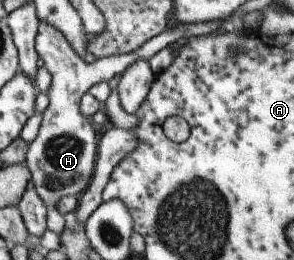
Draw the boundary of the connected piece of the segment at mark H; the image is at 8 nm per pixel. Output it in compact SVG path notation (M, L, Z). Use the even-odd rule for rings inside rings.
M218 19L212 23L188 23L188 25L175 25L166 28L158 35L151 37L138 49L134 49L126 55L113 55L105 58L95 59L92 63L85 63L80 55L70 47L66 37L54 29L48 23L38 21L36 35L34 36L34 49L37 56L42 59L43 67L51 76L49 89L45 92L48 98L48 106L42 112L42 120L38 135L27 145L24 161L31 174L33 191L41 199L45 208L45 227L60 234L64 229L64 219L58 212L58 201L65 196L78 197L86 190L90 182L97 155L98 139L90 125L90 120L83 119L79 113L80 99L88 92L88 89L99 82L106 81L114 83L115 80L128 67L128 63L136 59L148 61L155 53L163 47L168 47L180 37L196 37L208 35L218 29L226 19Z

